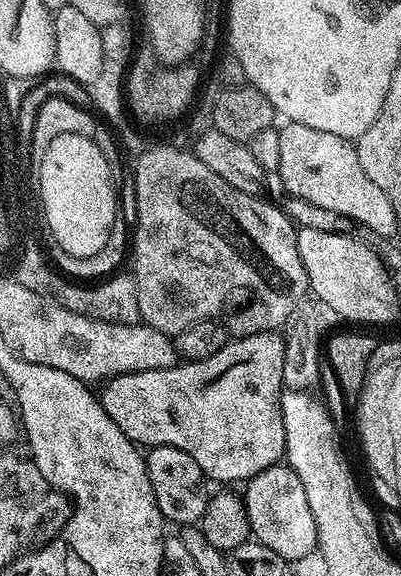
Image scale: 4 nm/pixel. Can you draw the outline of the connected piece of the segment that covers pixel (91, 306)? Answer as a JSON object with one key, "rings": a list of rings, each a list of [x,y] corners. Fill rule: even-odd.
{"rings":[[[31,250],[31,254],[27,254],[27,259],[17,262],[17,268],[19,268],[18,281],[22,282],[24,286],[28,286],[33,292],[43,295],[44,298],[50,298],[52,302],[63,306],[69,312],[80,314],[86,318],[94,318],[96,322],[121,320],[121,326],[133,326],[142,319],[141,308],[137,308],[139,284],[134,277],[111,276],[98,284],[76,284],[64,277],[62,273],[52,269],[46,253],[42,258],[39,256],[40,254],[35,254],[35,250]]]}

